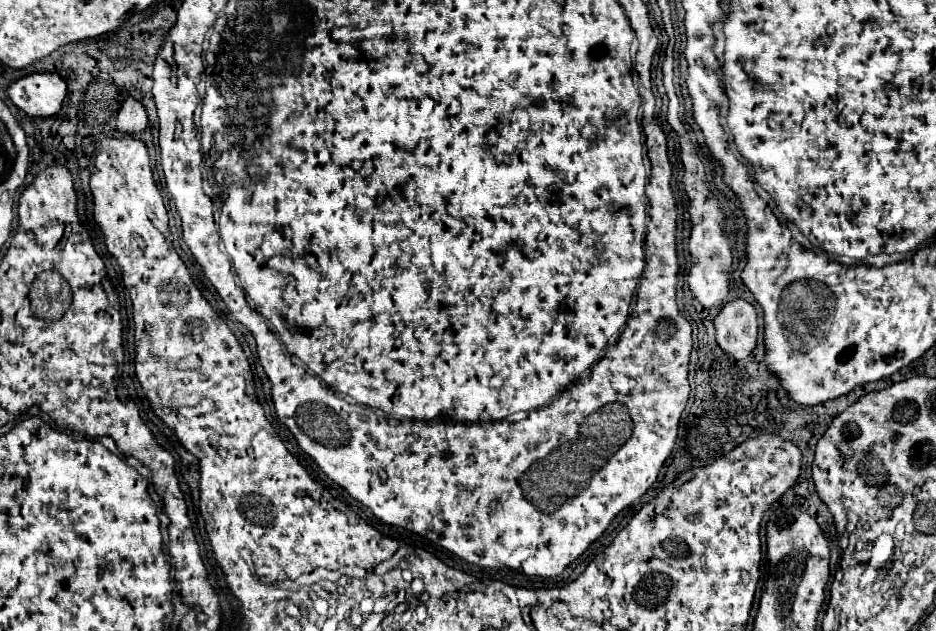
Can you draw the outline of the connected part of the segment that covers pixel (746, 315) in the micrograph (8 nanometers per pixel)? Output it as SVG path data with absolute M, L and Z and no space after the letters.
M744 299L728 301L724 303L722 311L714 317L714 329L716 345L722 351L732 355L734 359L746 359L756 347L756 309Z

